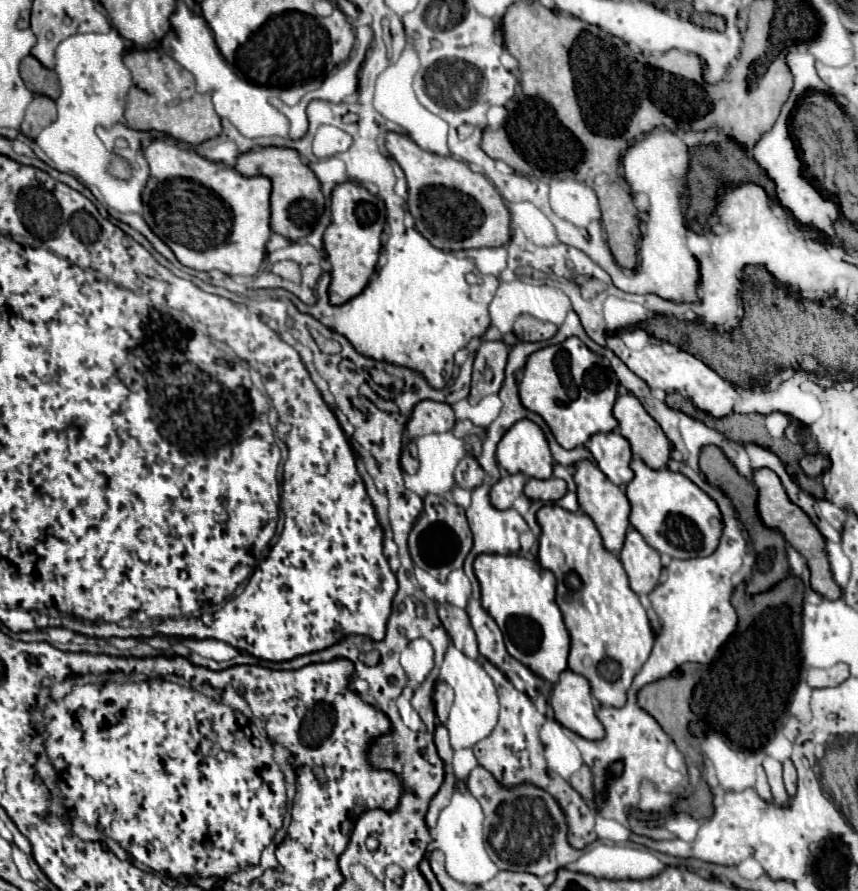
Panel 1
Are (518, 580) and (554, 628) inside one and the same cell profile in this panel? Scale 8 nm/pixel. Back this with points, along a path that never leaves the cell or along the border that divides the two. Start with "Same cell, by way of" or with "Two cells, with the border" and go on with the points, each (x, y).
Same cell, by way of (534, 601)

